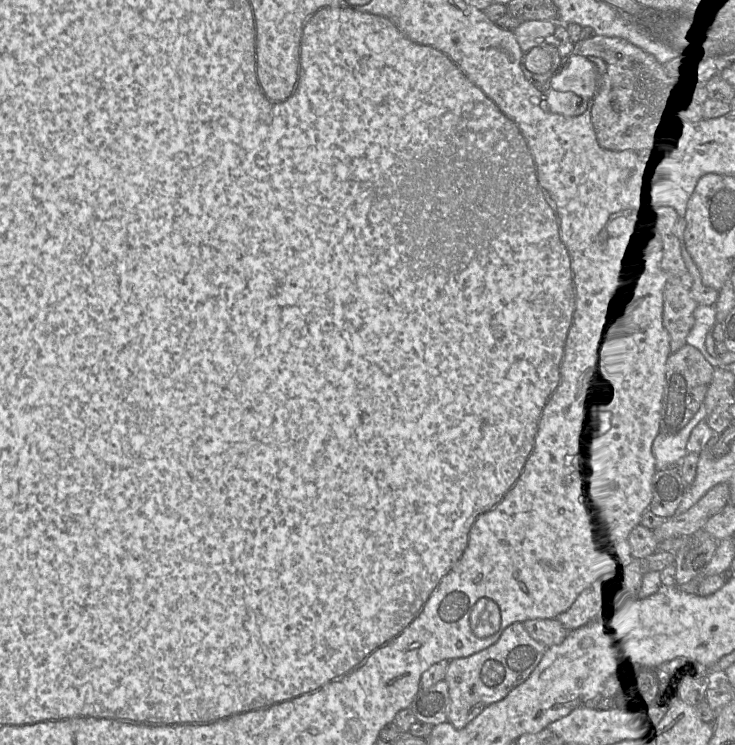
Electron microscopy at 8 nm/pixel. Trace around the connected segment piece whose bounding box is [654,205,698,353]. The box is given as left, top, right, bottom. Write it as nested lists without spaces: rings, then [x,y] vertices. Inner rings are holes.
[[[665,205],[662,209],[654,211],[654,225],[662,248],[662,270],[665,276],[663,324],[670,335],[671,353],[686,344],[686,338],[695,323],[694,311],[698,306],[691,295],[693,278],[685,265],[675,236],[676,222],[677,215],[671,207]]]

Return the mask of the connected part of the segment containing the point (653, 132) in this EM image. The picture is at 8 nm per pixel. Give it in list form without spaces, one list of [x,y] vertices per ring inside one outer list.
[[[594,35],[574,43],[573,55],[588,56],[599,73],[599,86],[593,97],[591,121],[599,145],[607,150],[638,150],[652,145],[653,141],[668,129],[669,121],[679,107],[670,95],[670,79],[661,63],[650,53],[619,37]]]

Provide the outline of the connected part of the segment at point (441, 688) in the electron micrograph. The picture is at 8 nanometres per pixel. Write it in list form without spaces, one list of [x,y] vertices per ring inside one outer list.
[[[443,679],[428,688],[420,688],[410,708],[418,721],[433,726],[447,722],[450,710],[448,683]]]

